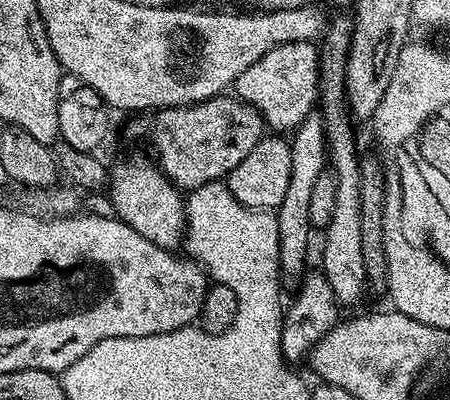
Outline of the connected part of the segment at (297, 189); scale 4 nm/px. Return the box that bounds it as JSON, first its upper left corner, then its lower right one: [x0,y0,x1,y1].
[276,112,328,278]

